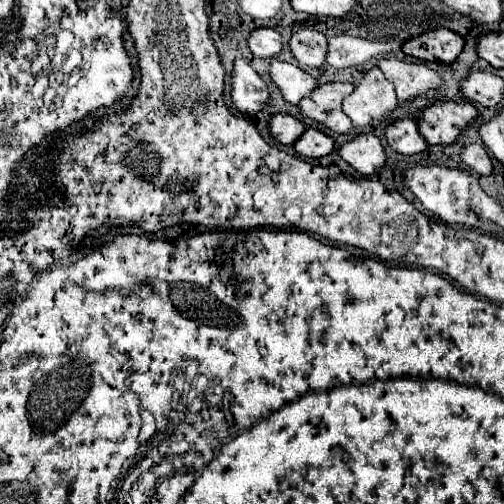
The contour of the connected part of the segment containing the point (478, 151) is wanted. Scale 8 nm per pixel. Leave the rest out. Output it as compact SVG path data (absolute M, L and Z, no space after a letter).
M465 145L461 151L459 151L459 159L469 167L473 169L475 173L487 177L491 175L491 159L489 155L485 153L485 149L481 145Z

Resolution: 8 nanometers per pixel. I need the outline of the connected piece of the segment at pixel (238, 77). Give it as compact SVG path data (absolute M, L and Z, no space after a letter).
M245 59L233 61L231 71L231 101L241 113L257 113L269 101L269 91L263 79Z

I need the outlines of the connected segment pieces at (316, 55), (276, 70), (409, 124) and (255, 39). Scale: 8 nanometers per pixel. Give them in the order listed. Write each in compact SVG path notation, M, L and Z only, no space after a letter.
M299 29L289 39L289 49L293 57L307 67L321 67L327 57L327 39L315 29Z
M271 61L269 77L283 93L283 99L293 105L297 105L301 97L309 95L317 87L317 79L313 79L303 69L291 63L283 63L283 61Z
M409 117L397 119L389 127L385 127L385 139L391 149L403 155L421 153L427 149L425 139L417 133L417 123Z
M259 27L259 29L251 31L251 35L247 39L247 45L249 45L249 51L255 57L269 59L269 57L273 57L275 53L281 51L281 35L275 29Z

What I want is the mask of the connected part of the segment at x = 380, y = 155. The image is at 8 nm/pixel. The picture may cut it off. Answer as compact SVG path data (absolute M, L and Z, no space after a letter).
M371 133L357 135L349 143L341 145L337 153L361 175L375 175L385 165L385 151L381 141Z

